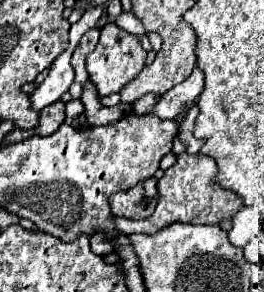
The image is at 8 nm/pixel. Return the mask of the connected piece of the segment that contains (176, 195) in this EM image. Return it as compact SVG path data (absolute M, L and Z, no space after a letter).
M179 154L175 166L165 170L165 174L159 178L159 204L153 212L153 216L145 220L131 220L131 218L121 218L113 216L113 224L119 232L123 234L133 234L133 232L157 232L159 228L173 224L173 222L187 222L187 224L219 224L225 218L231 218L241 206L243 200L219 186L217 178L217 164L213 158L205 154Z

